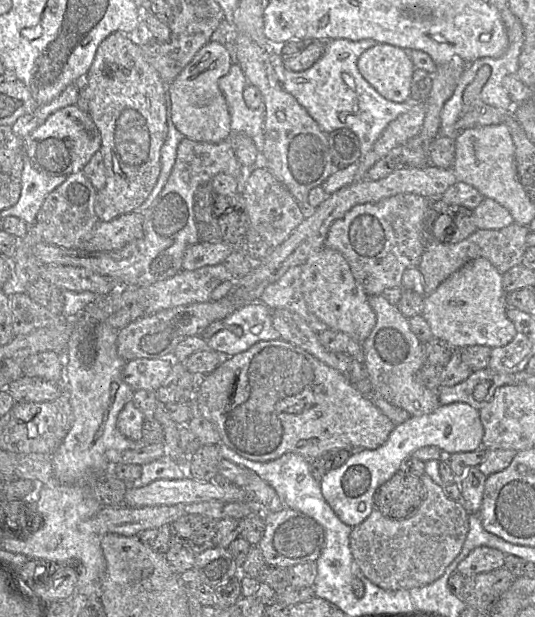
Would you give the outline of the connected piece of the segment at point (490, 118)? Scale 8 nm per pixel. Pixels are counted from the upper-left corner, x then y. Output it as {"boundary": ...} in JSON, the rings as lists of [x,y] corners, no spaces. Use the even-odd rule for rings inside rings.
{"boundary":[[[490,66],[481,67],[476,78],[466,87],[463,94],[463,109],[455,123],[456,132],[475,126],[501,124],[507,120],[507,114],[512,114],[512,112],[490,106],[481,99],[482,88],[490,74]]]}

